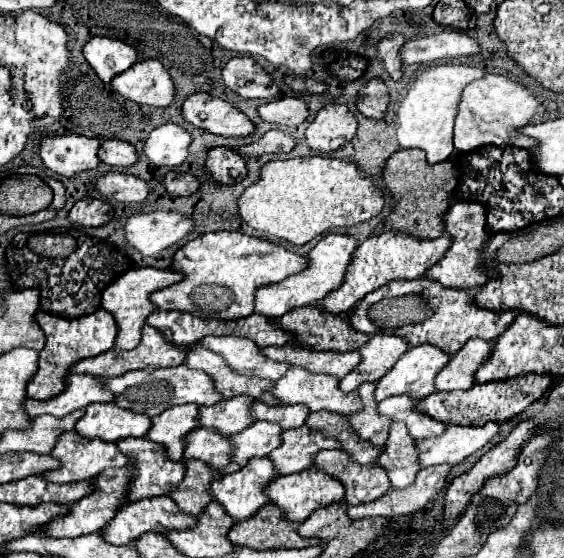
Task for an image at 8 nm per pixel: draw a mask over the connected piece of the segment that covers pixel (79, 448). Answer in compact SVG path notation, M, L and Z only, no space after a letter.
M66 431L64 435L60 435L60 439L56 441L56 447L52 449L52 457L60 459L60 467L58 471L48 471L48 475L42 475L50 483L88 481L108 467L126 467L128 465L128 457L124 457L118 451L116 443L106 443L100 439L82 439L76 431Z

